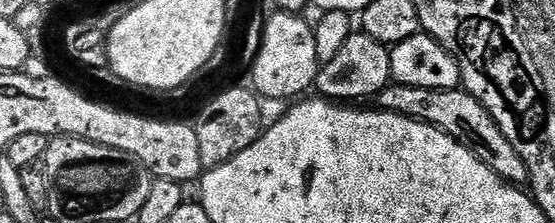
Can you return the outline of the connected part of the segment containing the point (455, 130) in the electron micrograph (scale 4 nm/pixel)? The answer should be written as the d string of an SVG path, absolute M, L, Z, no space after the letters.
M392 82L384 91L377 96L378 110L397 113L401 117L409 117L413 121L421 121L441 129L449 137L453 137L461 145L465 145L474 155L489 169L493 169L508 183L523 185L528 182L525 161L509 145L505 133L493 121L491 114L465 89L454 87L453 89L417 89L409 85L401 85Z

